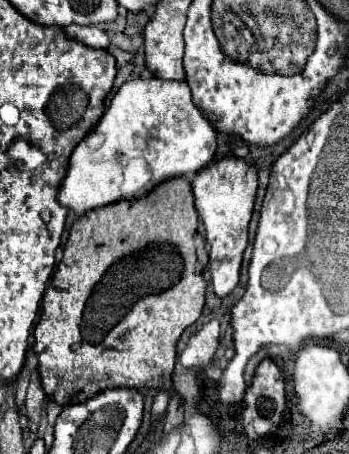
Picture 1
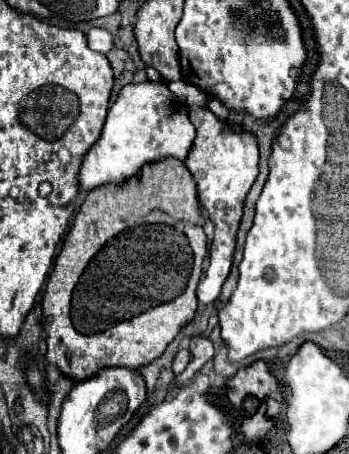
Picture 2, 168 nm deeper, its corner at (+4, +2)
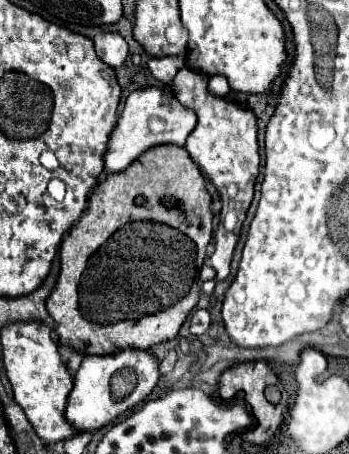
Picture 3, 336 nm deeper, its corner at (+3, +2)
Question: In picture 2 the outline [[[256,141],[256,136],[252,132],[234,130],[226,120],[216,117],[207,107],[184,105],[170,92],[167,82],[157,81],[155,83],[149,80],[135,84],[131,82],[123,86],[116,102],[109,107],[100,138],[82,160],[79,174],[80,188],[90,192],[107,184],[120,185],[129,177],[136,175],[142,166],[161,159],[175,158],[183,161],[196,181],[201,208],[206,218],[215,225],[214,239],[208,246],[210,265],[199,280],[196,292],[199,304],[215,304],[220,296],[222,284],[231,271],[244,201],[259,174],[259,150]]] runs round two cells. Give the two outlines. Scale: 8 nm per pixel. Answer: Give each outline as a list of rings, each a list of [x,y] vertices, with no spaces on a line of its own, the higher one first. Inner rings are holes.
[[[146,80],[126,84],[109,107],[100,138],[82,160],[80,188],[90,192],[107,184],[120,185],[142,166],[161,159],[184,161],[195,137],[196,128],[188,117],[186,105],[170,92],[167,82]]]
[[[189,105],[186,108],[196,128],[196,137],[183,163],[196,181],[199,202],[206,218],[215,225],[214,239],[208,246],[210,265],[199,280],[196,296],[199,304],[215,304],[222,284],[231,271],[244,201],[259,174],[259,150],[256,136],[252,132],[234,130],[226,120],[216,117],[207,107]]]

